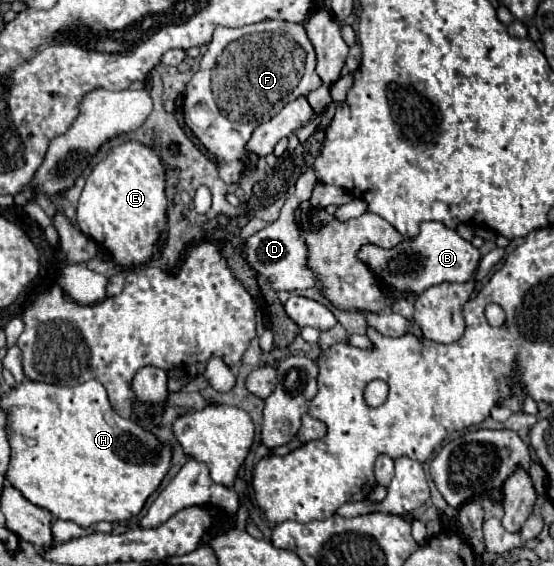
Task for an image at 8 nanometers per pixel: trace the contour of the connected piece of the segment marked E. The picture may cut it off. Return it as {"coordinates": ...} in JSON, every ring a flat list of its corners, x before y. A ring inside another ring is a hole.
{"coordinates":[[125,141,109,149,107,159,99,161,87,175,85,187,77,205,79,229,105,247,115,263,139,265,145,263,167,223,165,171,157,153,139,141]]}

